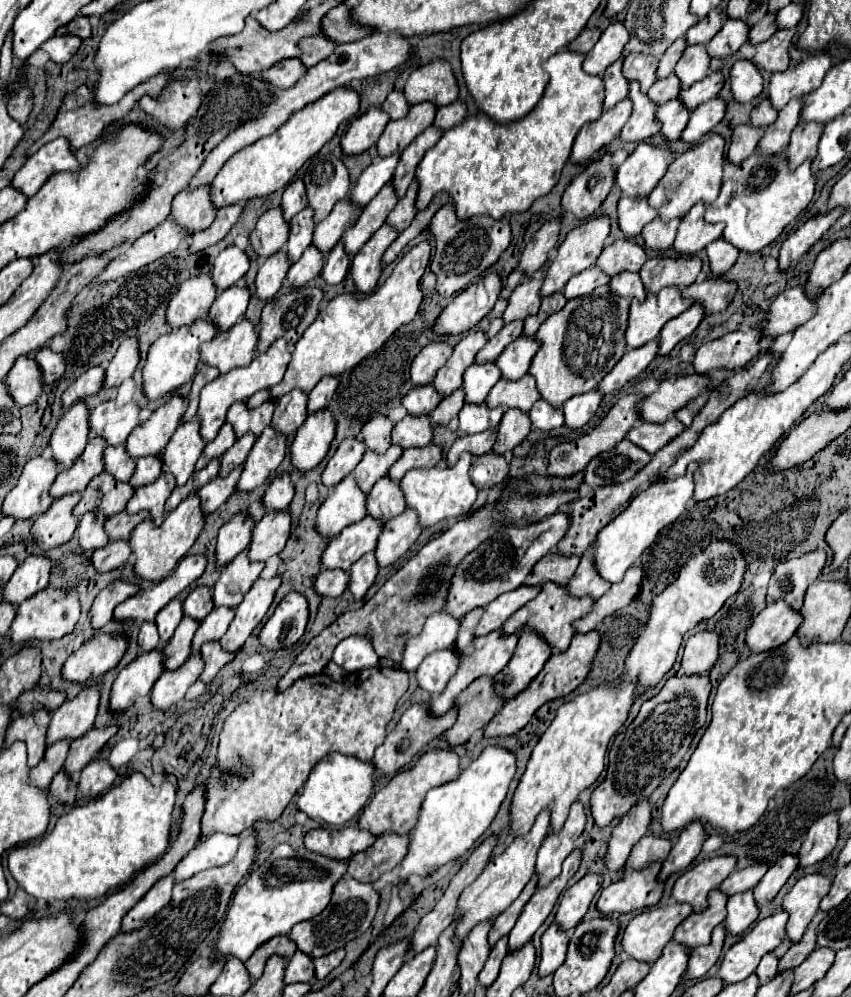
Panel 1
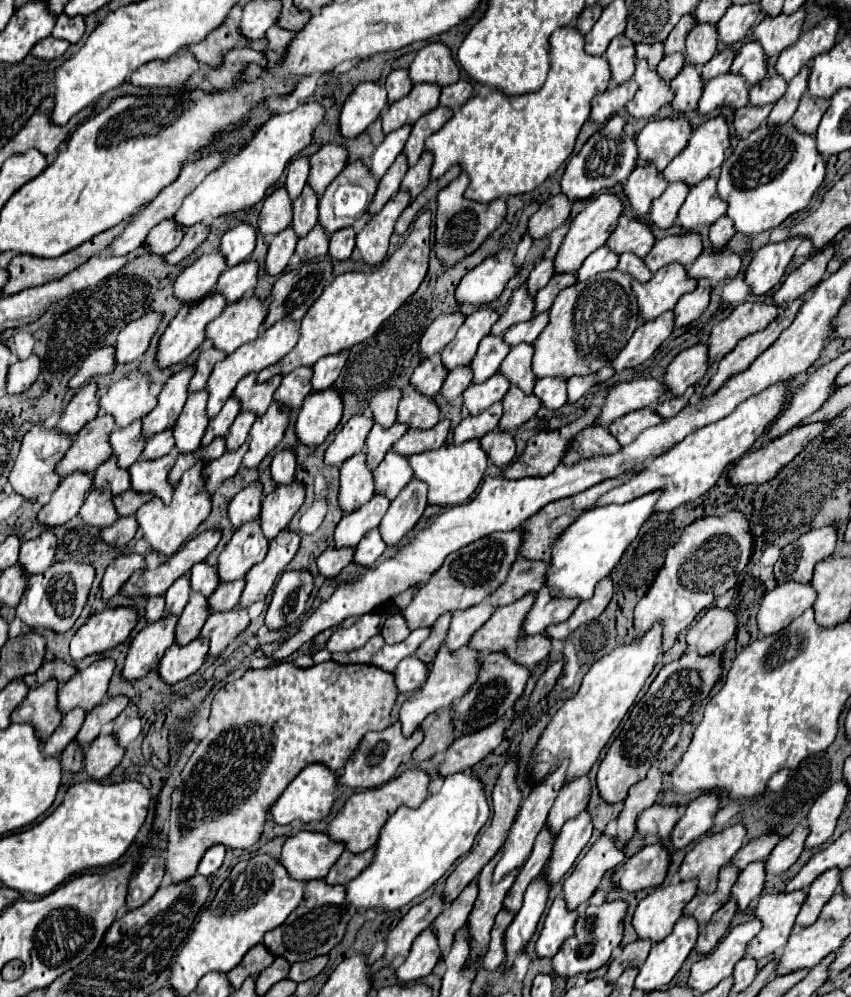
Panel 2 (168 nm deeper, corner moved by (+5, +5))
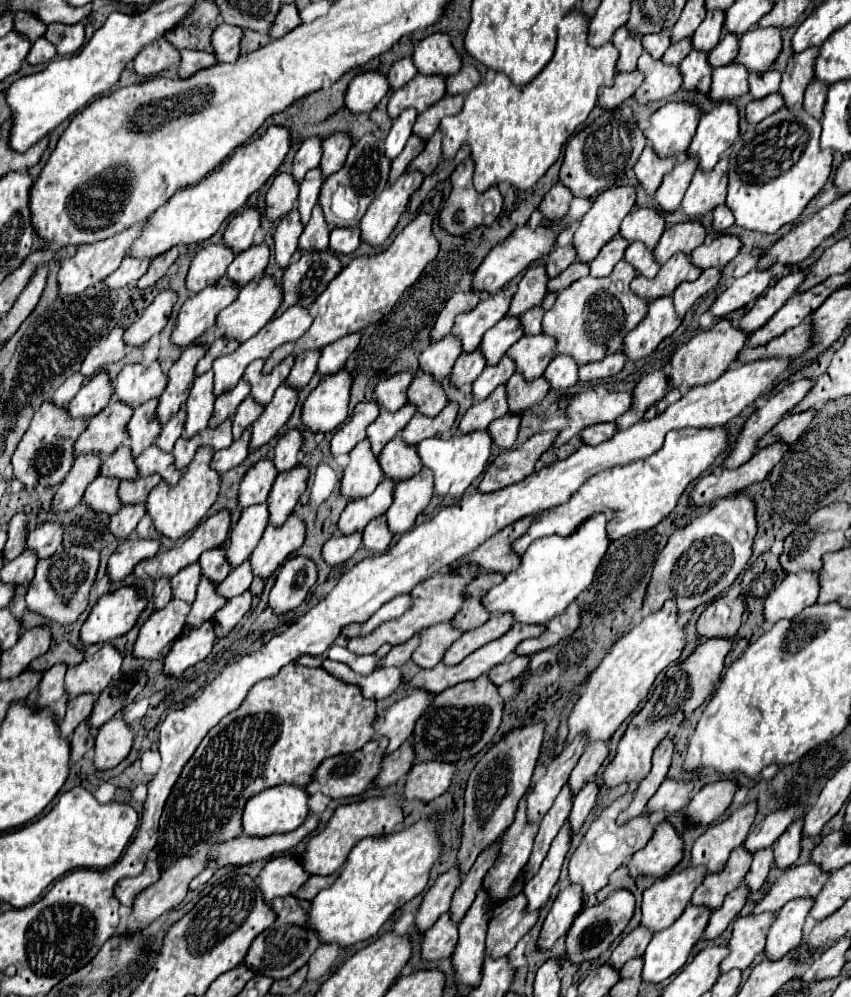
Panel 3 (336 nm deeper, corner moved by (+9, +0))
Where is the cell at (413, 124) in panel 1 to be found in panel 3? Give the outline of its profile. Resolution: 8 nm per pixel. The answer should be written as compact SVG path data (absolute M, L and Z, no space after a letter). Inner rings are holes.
M417 74L405 88L395 90L387 104L387 114L395 120L403 110L415 108L419 114L439 102L445 96L445 78L443 76L423 76Z

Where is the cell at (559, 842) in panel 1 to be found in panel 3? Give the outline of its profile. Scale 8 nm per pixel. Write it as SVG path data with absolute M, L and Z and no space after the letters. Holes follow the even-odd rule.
M593 742L585 746L583 756L579 758L567 782L571 786L571 794L577 794L585 786L585 782L595 776L605 758L607 758L607 742Z

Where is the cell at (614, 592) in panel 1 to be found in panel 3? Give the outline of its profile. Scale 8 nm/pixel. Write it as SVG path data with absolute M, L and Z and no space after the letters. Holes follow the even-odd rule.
M573 602L565 614L561 614L559 618L553 618L551 622L547 622L547 630L537 636L537 638L529 638L529 640L523 640L519 646L517 646L517 654L525 654L525 656L531 656L539 650L545 650L549 646L555 646L559 640L571 636L579 622L581 622L581 616L583 614L583 606L579 606L577 602Z

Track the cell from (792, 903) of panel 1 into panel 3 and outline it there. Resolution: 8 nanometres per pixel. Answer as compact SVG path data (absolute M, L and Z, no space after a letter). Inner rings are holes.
M749 914L737 918L733 924L733 936L729 940L731 952L721 962L721 972L729 972L733 968L749 968L753 960L763 954L763 946L767 942L767 926L771 926L771 922L775 922L775 914Z

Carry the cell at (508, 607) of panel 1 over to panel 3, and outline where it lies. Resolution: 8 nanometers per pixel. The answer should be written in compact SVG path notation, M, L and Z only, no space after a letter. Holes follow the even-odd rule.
M451 622L435 624L421 632L421 644L413 652L413 662L421 668L433 668L443 660L443 654L449 646L463 634L463 630L455 630Z

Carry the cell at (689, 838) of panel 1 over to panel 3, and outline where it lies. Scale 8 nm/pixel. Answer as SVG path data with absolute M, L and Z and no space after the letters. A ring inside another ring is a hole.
M719 780L703 786L685 808L685 816L691 824L711 826L731 804L737 786L733 780Z

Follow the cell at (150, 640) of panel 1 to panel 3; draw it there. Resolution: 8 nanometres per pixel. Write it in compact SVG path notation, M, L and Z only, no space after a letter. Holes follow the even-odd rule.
M161 578L155 582L155 590L153 590L153 604L157 610L161 610L163 606L167 606L167 602L171 600L171 586L169 586L169 578Z

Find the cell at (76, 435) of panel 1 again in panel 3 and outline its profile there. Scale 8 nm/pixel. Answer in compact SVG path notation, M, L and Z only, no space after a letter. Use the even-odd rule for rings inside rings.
M99 372L87 384L81 386L77 396L71 400L67 412L73 418L93 418L107 406L111 396L113 384L105 372Z

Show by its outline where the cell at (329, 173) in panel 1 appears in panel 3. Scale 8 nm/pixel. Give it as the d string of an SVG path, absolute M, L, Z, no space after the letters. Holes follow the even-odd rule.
M341 132L323 140L323 156L319 162L319 170L321 170L323 178L335 174L345 164L349 148L351 148L351 138Z

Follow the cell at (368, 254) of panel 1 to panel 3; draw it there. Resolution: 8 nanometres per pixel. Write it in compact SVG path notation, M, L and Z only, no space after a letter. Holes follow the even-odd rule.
M405 172L393 186L387 186L379 198L367 208L363 216L361 240L371 246L381 246L393 232L401 212L405 210L411 194L421 186L423 176L419 172Z

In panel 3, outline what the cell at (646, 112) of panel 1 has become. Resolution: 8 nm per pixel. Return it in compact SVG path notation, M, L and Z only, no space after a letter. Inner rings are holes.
M647 52L641 54L637 70L643 72L645 80L635 92L639 104L653 104L665 96L675 94L681 88L681 74L675 66L667 66L661 60L653 60Z

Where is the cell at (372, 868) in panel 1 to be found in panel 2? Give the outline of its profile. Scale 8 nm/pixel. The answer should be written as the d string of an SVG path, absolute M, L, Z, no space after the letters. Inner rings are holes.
M371 849L367 853L357 853L357 855L343 851L337 863L325 875L325 883L345 885L345 881L351 881L351 877L355 877L355 873L359 873L359 869L363 869L363 865L367 865L369 859L371 859Z

